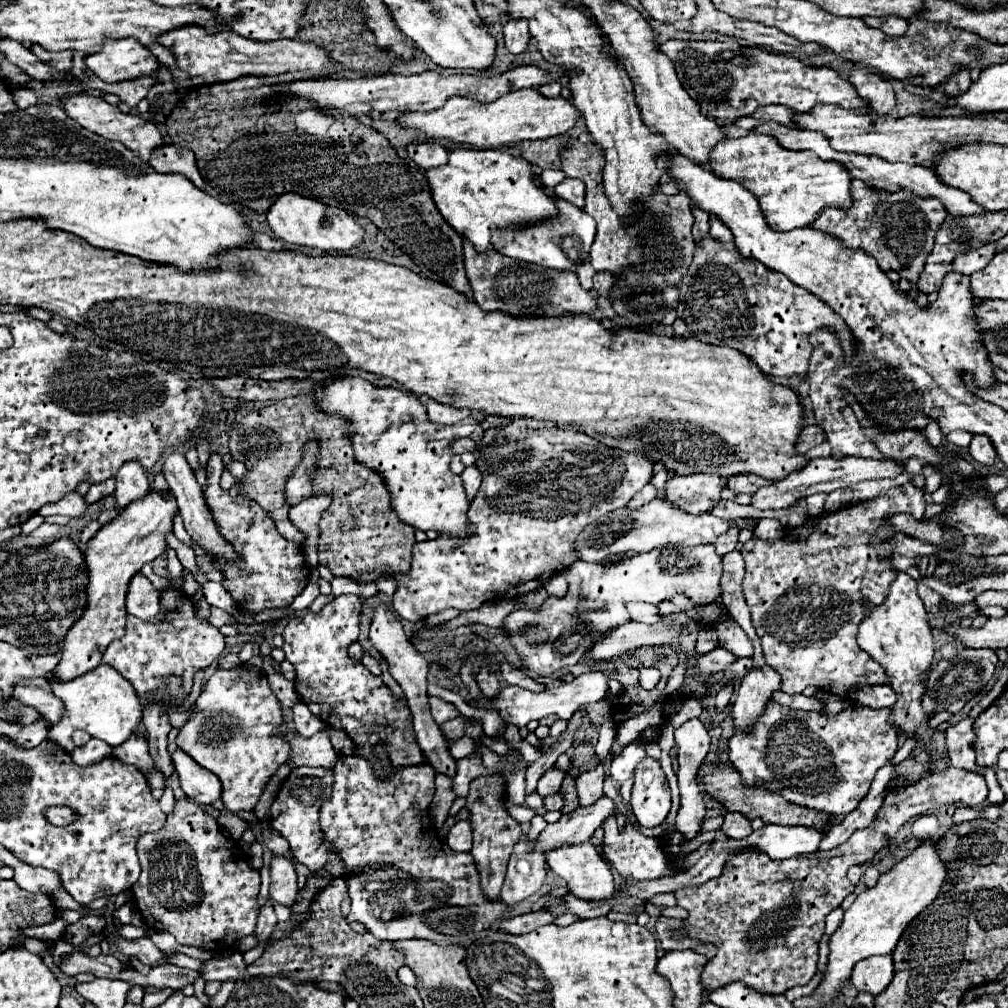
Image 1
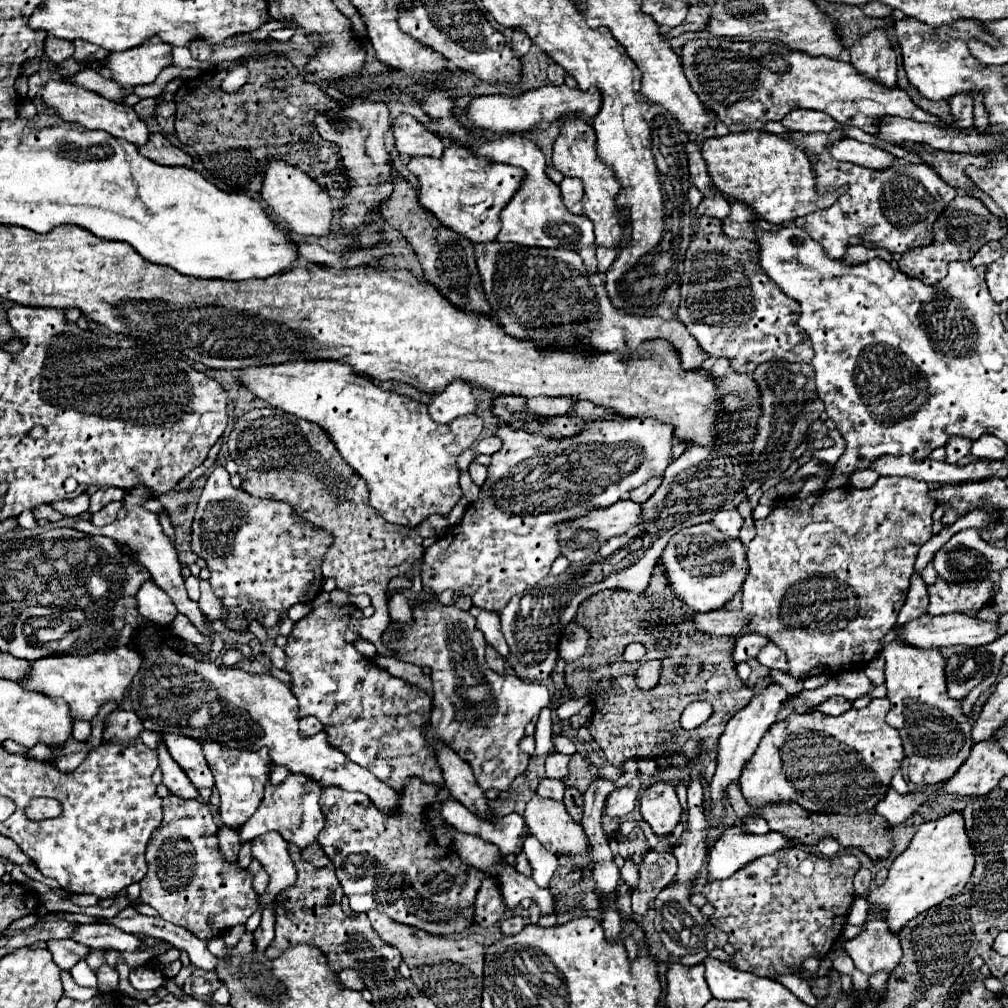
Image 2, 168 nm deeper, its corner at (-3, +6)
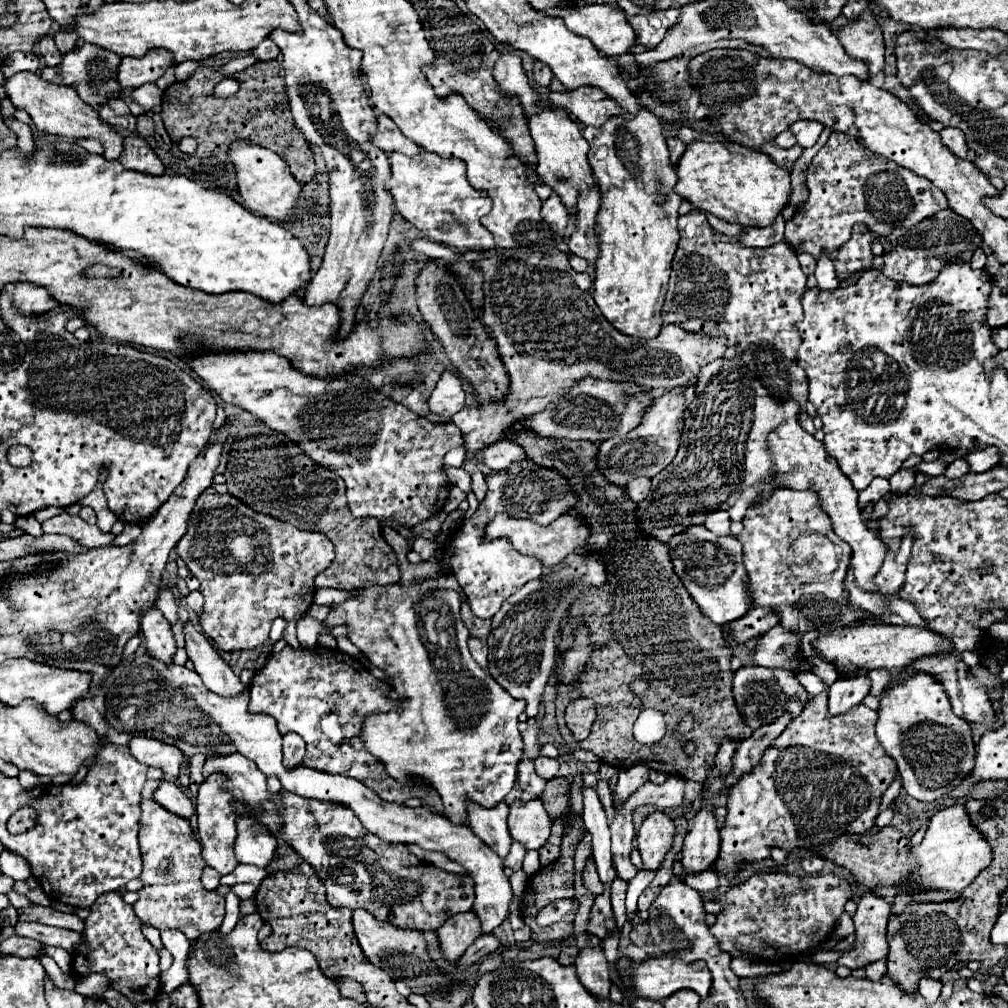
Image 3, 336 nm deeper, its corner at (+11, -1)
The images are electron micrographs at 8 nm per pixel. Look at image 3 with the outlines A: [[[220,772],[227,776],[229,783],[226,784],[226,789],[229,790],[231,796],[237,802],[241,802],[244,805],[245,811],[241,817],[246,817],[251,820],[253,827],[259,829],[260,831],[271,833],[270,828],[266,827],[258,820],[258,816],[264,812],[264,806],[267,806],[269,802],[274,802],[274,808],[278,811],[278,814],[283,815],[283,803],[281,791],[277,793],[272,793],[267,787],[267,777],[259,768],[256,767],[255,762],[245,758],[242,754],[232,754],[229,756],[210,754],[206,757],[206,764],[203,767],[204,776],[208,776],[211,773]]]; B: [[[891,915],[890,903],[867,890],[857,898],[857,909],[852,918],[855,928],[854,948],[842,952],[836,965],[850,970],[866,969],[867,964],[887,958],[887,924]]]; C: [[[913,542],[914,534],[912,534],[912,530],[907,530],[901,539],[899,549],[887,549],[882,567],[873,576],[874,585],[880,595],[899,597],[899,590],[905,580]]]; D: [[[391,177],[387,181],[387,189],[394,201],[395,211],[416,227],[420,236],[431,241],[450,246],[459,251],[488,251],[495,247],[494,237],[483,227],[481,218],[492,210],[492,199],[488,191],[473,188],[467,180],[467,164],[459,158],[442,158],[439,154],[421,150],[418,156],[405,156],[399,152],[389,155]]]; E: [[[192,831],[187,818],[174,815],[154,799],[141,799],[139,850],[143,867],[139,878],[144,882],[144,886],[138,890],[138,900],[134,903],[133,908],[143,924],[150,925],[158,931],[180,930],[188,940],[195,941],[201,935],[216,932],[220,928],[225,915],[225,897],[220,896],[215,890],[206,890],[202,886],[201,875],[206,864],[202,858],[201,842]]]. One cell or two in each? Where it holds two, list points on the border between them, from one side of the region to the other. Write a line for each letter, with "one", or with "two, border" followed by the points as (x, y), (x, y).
A: one
B: one
C: one
D: one
E: one

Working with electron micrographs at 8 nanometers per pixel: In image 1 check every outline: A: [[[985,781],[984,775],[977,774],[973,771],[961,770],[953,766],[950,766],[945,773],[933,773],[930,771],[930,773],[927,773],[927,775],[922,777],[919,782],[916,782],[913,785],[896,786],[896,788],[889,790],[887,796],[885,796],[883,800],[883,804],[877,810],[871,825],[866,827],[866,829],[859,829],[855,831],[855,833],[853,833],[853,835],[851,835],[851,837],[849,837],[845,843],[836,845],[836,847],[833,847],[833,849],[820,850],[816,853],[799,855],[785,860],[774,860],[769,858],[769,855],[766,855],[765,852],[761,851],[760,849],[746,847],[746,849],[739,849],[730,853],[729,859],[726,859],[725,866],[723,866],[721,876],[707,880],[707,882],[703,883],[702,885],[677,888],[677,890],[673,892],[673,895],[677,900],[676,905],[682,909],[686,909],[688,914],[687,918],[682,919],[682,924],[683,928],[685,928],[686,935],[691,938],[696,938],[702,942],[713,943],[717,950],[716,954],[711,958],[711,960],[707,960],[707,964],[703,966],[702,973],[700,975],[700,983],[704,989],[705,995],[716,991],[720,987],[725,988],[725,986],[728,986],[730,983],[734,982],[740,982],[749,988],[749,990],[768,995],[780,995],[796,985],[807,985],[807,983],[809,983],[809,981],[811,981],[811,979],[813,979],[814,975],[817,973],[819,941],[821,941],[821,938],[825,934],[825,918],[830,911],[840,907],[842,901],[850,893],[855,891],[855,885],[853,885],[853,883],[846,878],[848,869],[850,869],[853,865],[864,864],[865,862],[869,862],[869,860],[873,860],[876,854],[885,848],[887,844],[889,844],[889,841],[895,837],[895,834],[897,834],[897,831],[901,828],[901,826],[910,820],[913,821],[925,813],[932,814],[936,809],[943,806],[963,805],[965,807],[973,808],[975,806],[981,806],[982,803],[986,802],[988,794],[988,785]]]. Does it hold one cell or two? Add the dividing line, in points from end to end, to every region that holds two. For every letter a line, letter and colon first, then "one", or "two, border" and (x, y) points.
A: one

